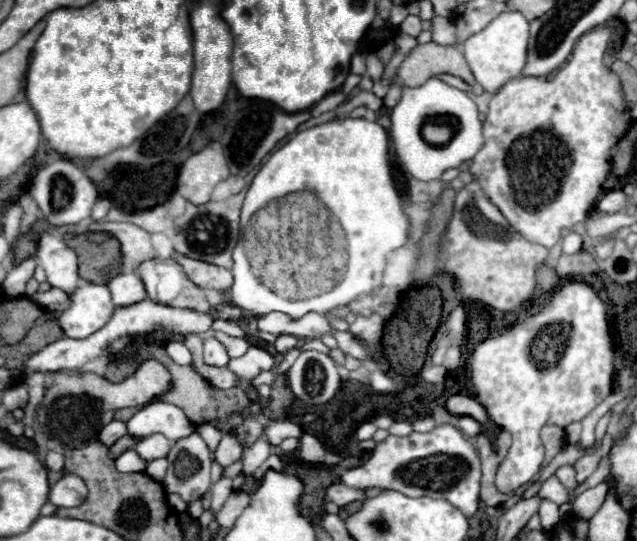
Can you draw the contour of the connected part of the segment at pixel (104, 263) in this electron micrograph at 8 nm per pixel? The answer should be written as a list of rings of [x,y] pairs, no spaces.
[[[108,233],[72,235],[68,245],[78,253],[80,275],[92,283],[108,283],[120,273],[122,251],[116,237]]]

